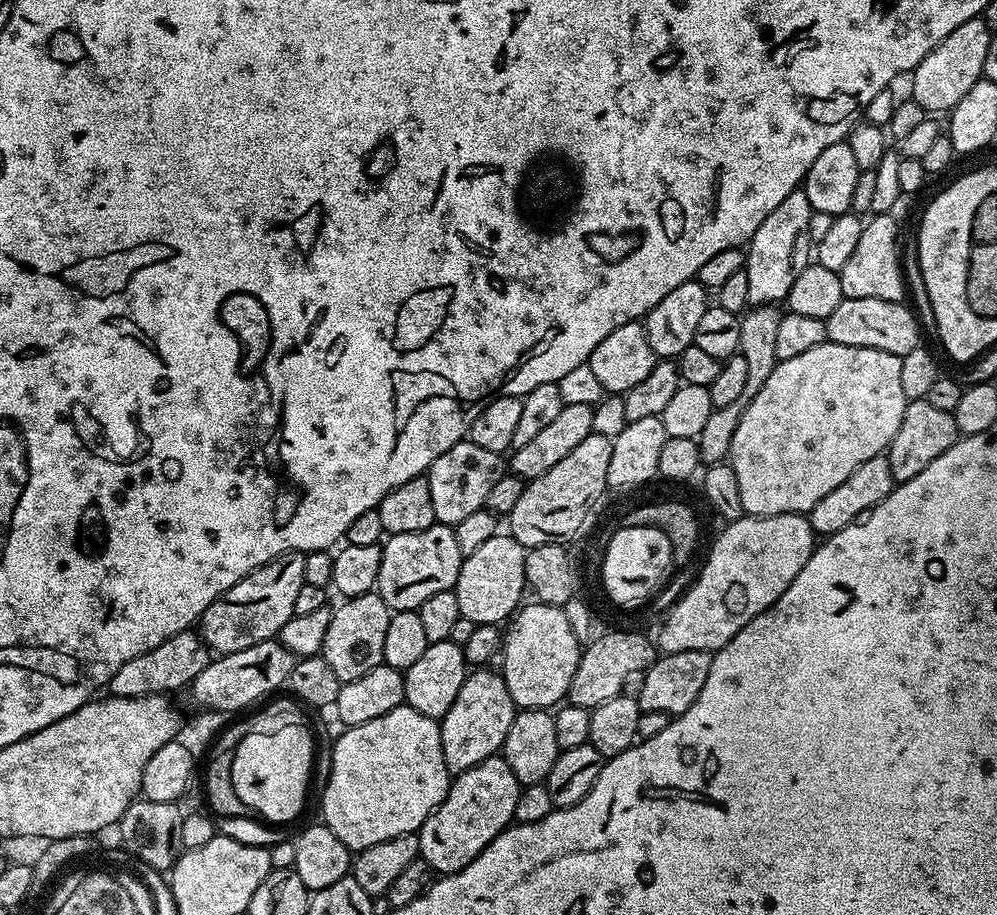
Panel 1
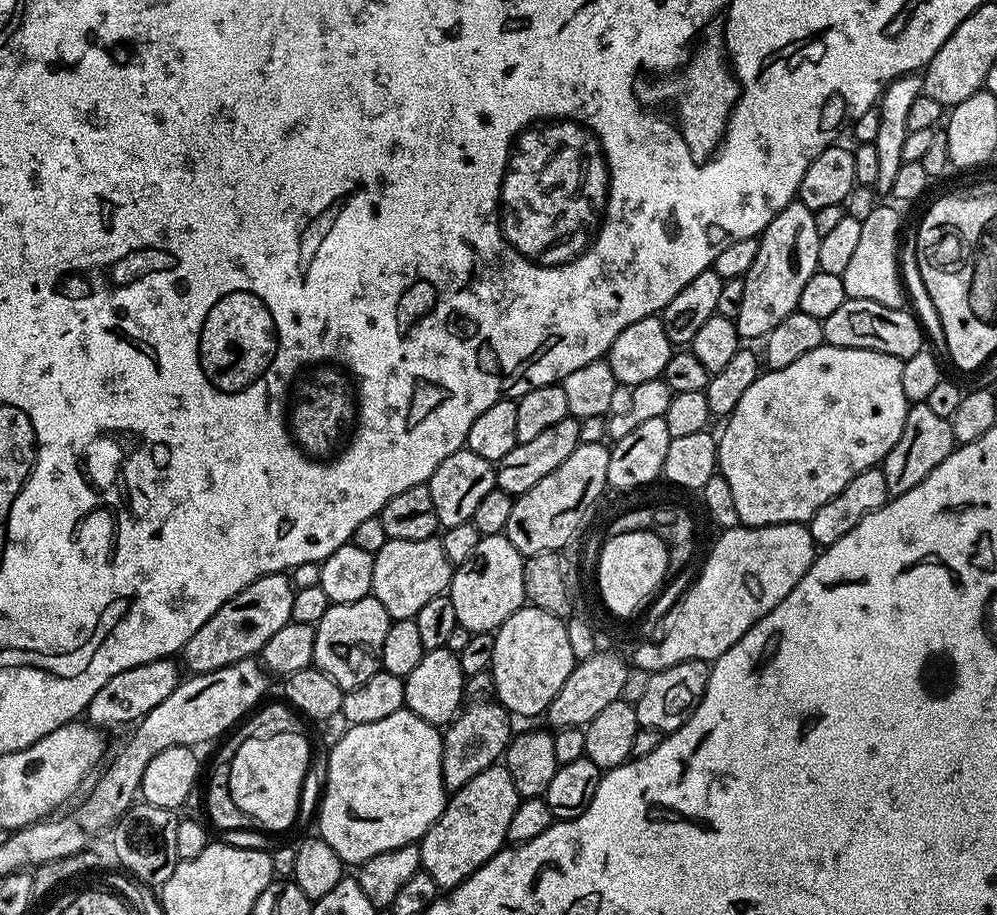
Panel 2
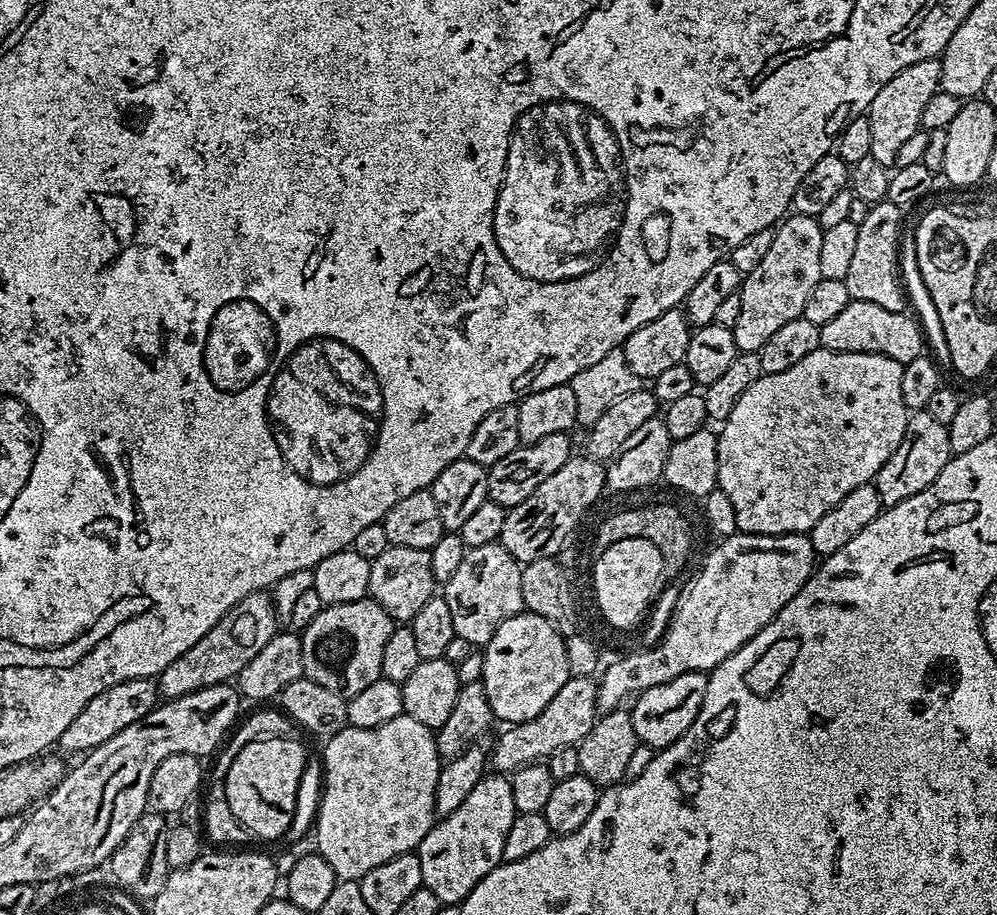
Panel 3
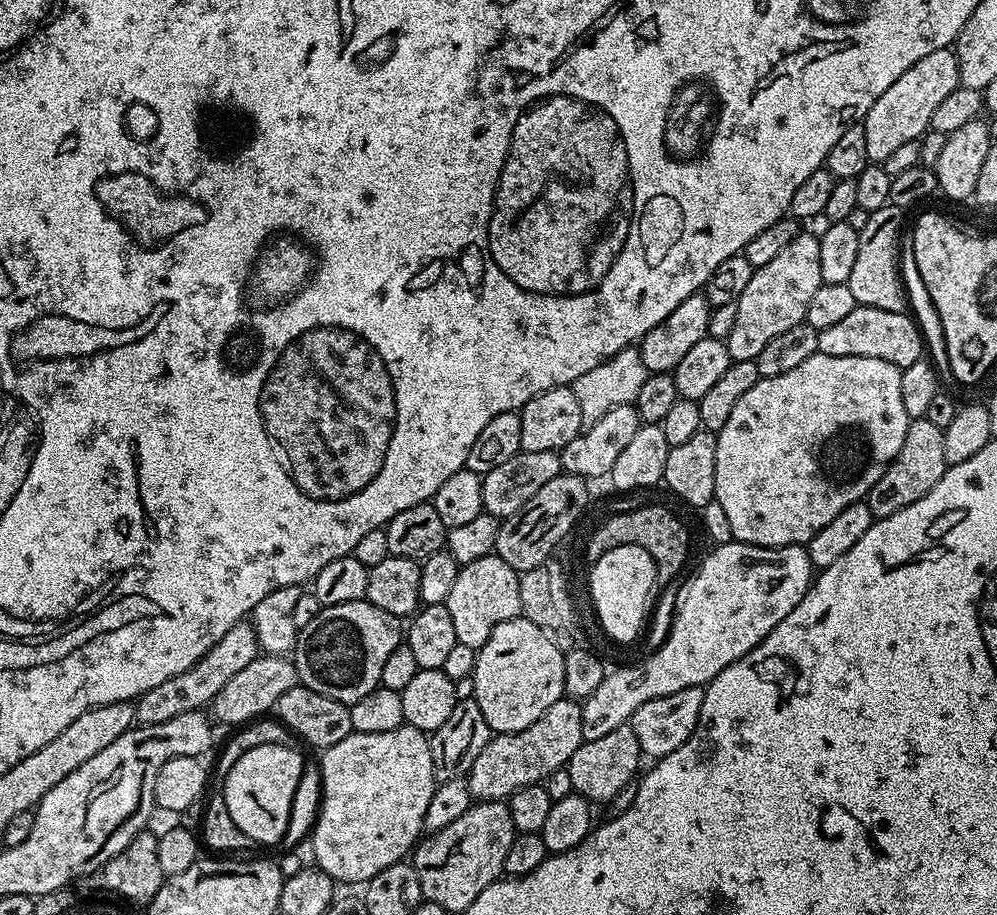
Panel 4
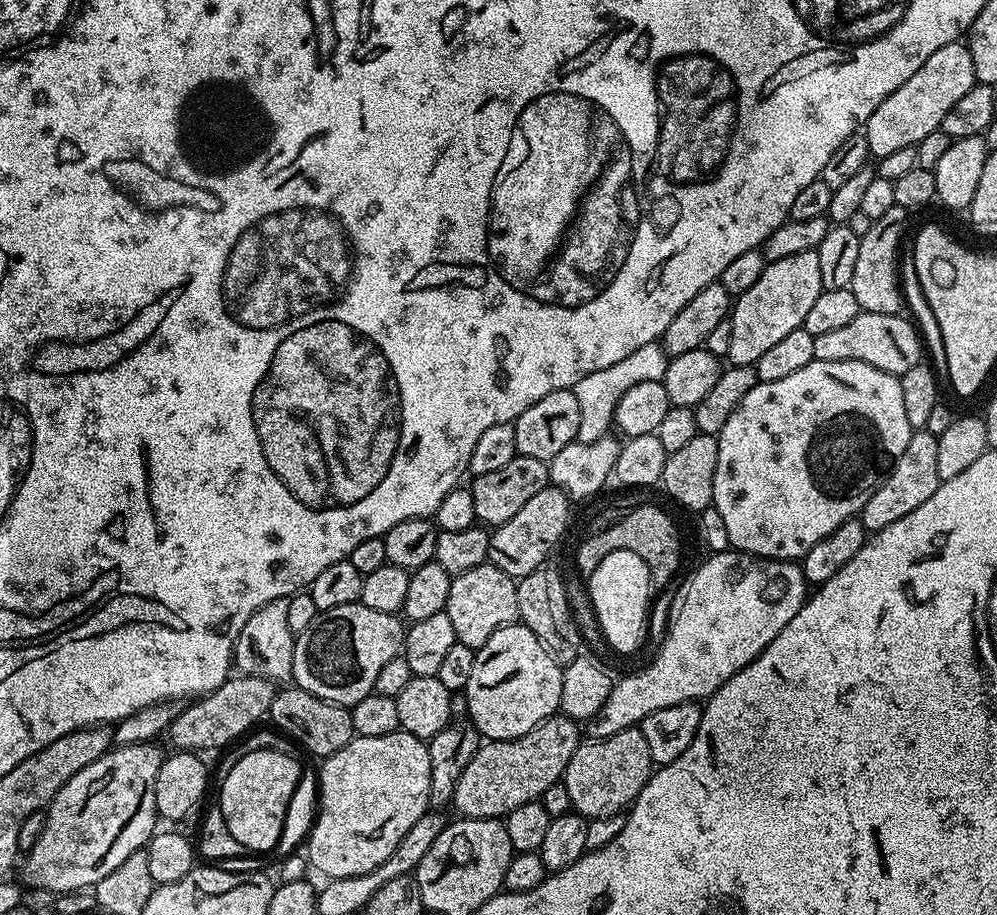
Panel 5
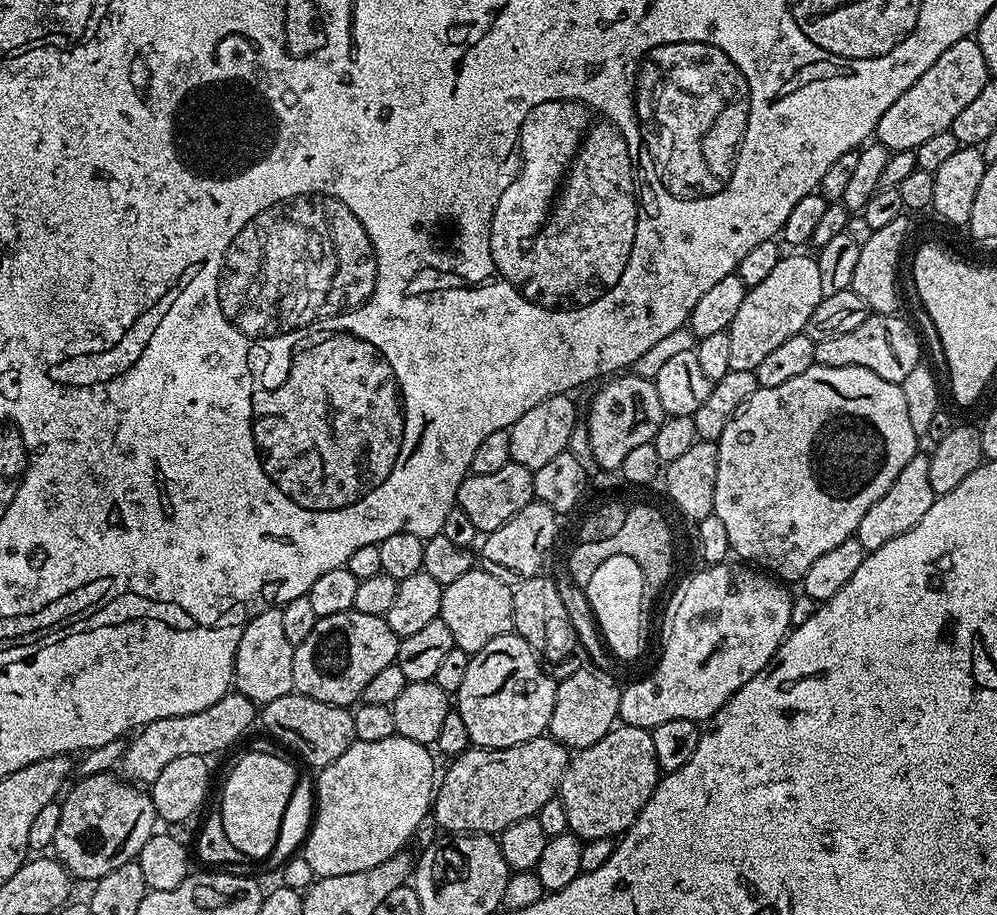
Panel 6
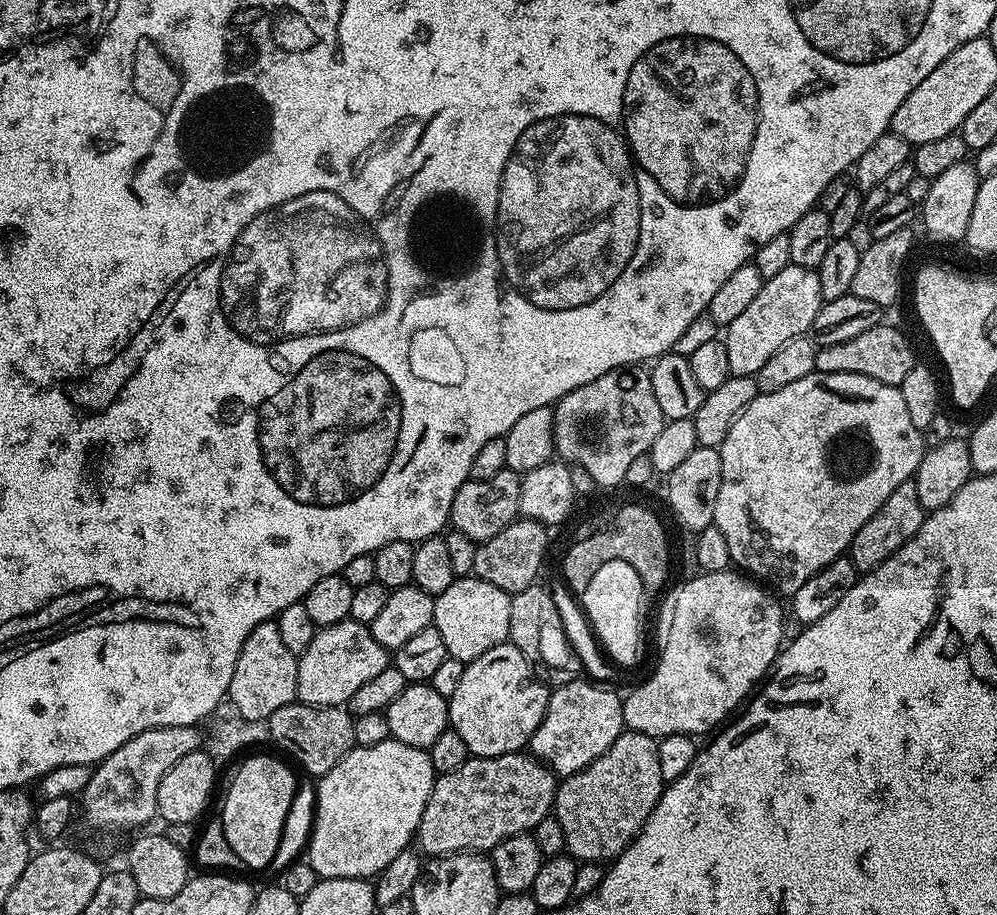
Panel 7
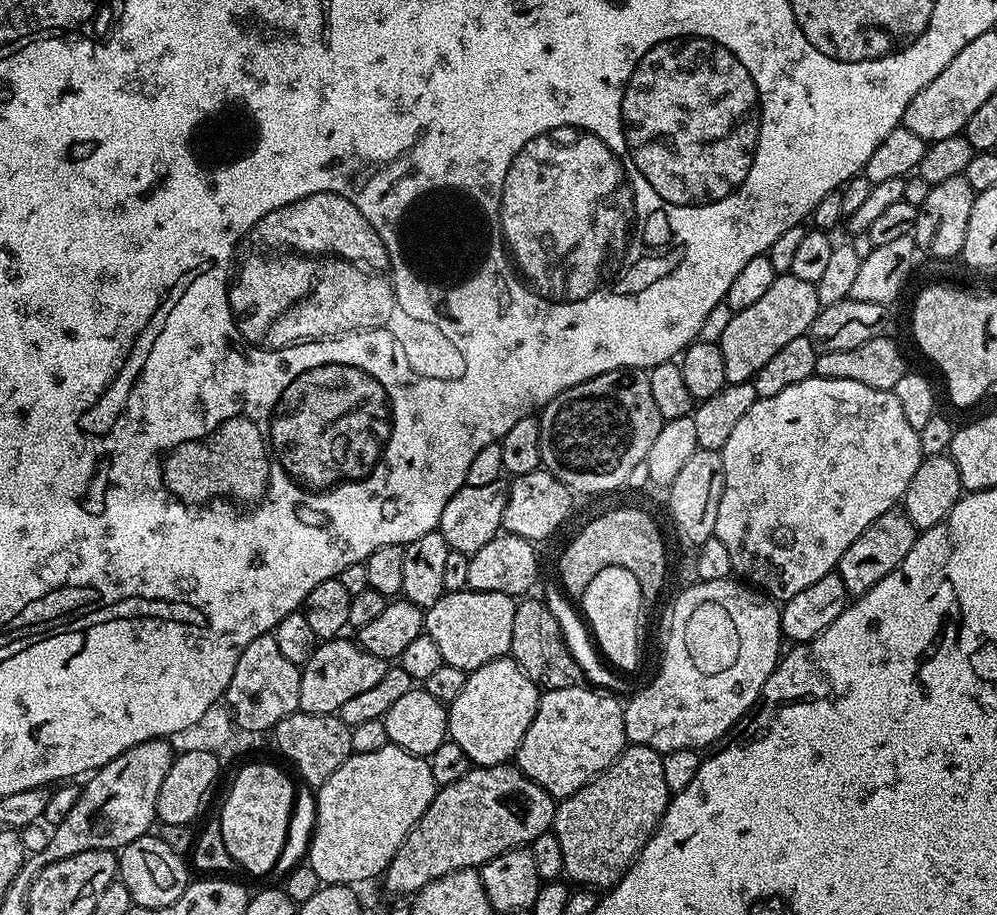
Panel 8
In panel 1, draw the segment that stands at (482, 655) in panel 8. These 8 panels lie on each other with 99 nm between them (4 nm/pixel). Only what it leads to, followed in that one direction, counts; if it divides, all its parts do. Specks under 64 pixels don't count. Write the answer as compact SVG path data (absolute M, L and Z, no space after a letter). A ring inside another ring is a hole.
M497 534L491 536L474 554L464 558L458 582L454 589L458 598L460 615L470 618L470 622L479 624L504 623L521 607L520 595L525 595L524 582L524 554L525 547L519 544L511 534Z

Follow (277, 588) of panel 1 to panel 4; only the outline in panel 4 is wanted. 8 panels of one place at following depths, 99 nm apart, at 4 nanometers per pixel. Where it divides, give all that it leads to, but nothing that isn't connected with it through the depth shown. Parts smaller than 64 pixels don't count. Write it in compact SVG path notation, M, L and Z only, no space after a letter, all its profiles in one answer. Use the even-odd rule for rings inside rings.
M241 622L230 626L226 634L202 657L194 666L188 670L182 670L182 674L174 674L174 678L166 678L158 686L153 686L151 690L146 690L146 694L137 696L134 703L136 706L136 724L154 726L158 722L170 722L170 718L178 718L178 714L187 712L198 712L207 709L213 698L234 678L234 674L246 666L260 652L260 644L256 641L256 631L251 622Z

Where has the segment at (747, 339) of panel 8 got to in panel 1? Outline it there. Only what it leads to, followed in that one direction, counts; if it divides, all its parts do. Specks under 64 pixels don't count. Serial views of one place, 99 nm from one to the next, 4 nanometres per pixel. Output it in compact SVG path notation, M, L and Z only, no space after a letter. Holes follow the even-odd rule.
M802 190L786 194L770 214L766 222L754 230L746 245L746 271L750 278L749 305L776 306L787 301L790 286L794 286L798 274L806 270L814 256L814 242L810 238L810 218L812 217L810 198Z

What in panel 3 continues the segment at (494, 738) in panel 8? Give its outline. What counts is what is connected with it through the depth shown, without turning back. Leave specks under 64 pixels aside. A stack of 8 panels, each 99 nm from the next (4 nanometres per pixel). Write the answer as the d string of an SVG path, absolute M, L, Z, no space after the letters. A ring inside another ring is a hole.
M527 610L519 612L514 618L506 618L506 622L496 627L482 652L482 681L490 710L497 721L505 720L503 723L508 726L521 724L546 710L546 702L562 690L570 675L564 641L565 637L561 636L555 624Z

